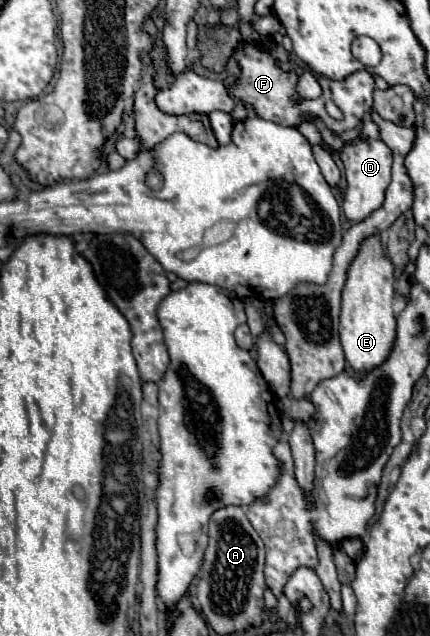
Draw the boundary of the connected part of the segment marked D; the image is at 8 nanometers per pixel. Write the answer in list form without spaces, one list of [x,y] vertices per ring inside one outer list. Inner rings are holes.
[[[355,136],[343,144],[343,150],[337,152],[337,156],[345,166],[345,180],[347,180],[347,190],[343,196],[343,212],[353,222],[363,220],[383,204],[385,188],[391,182],[393,152],[389,152],[389,146],[379,138],[373,140]]]

